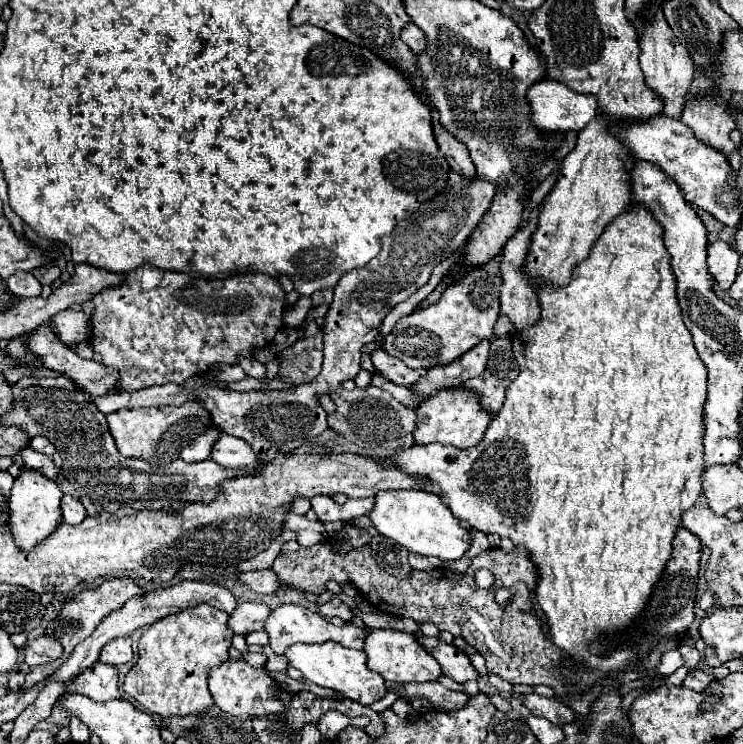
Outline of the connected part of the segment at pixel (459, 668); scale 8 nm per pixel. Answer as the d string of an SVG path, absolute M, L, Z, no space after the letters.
M416 633L418 641L424 645L424 649L440 663L442 673L452 677L456 683L466 683L466 681L478 681L478 671L472 667L468 655L460 651L456 645L442 643L438 637L424 637Z

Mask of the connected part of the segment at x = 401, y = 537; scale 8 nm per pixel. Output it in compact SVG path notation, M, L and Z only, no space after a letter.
M418 489L378 491L374 495L374 507L368 513L368 519L384 537L398 541L408 551L420 555L434 555L440 557L442 561L460 559L470 545L468 529L462 527L462 523L452 515L452 511L448 511L442 499L436 497L434 493Z

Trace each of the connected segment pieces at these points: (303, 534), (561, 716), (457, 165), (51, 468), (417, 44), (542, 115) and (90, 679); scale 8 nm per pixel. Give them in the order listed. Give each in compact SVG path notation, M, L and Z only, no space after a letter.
M286 513L286 519L284 519L284 531L294 531L298 537L300 537L300 545L314 545L318 543L318 539L324 539L326 537L326 529L324 529L324 523L320 521L308 521L306 517L302 515L294 515L294 513Z
M528 693L528 695L524 695L522 703L534 715L546 717L554 725L564 725L564 723L574 719L574 713L564 703L560 703L560 699L556 699L556 697L542 697L542 695L536 695L536 693Z
M432 107L432 125L434 125L434 135L436 135L436 141L438 141L438 145L440 145L440 151L446 155L446 159L448 159L448 163L450 163L450 167L456 171L456 173L460 173L462 177L466 177L466 179L476 179L478 175L476 175L476 167L474 167L474 163L472 163L472 159L470 159L470 155L468 155L468 149L464 149L464 145L460 143L460 141L456 141L456 139L452 139L452 135L448 135L448 131L444 131L442 127L440 127L440 123L438 123L438 115L436 115L436 111L434 111L434 107Z
M30 445L24 447L24 449L20 449L18 455L24 459L24 469L38 471L38 473L46 475L52 481L58 477L58 467L52 463L52 459L46 457L46 455L42 455L40 451L34 451Z
M408 21L406 23L406 27L402 29L402 41L412 49L412 53L420 53L420 51L424 51L424 47L426 47L426 39L424 39L424 33L412 23L412 21Z
M542 79L540 83L532 85L528 91L528 99L532 103L532 115L536 115L536 123L540 123L544 131L582 131L592 119L602 115L598 109L598 99L594 95L576 93L554 79Z
M96 661L78 677L64 681L64 687L68 693L80 693L94 701L118 699L118 669L108 663Z

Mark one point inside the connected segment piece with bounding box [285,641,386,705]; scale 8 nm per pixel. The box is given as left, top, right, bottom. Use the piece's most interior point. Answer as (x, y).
(330, 664)

